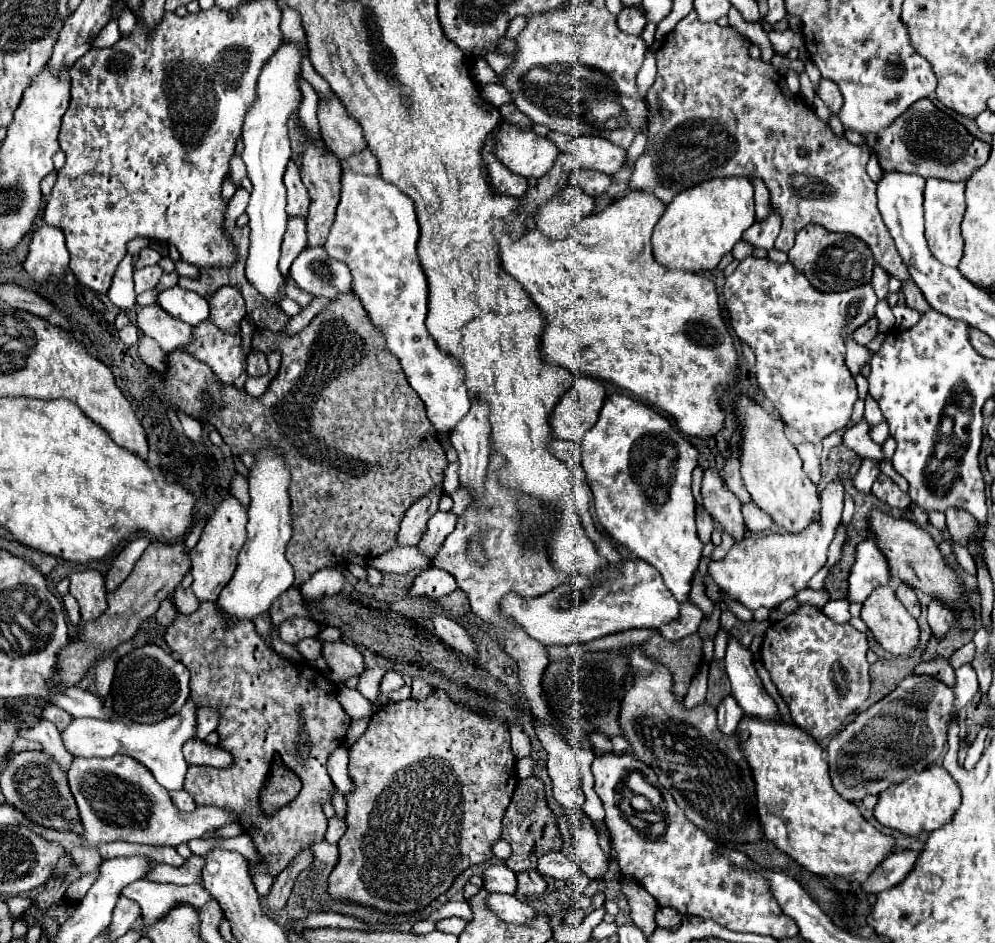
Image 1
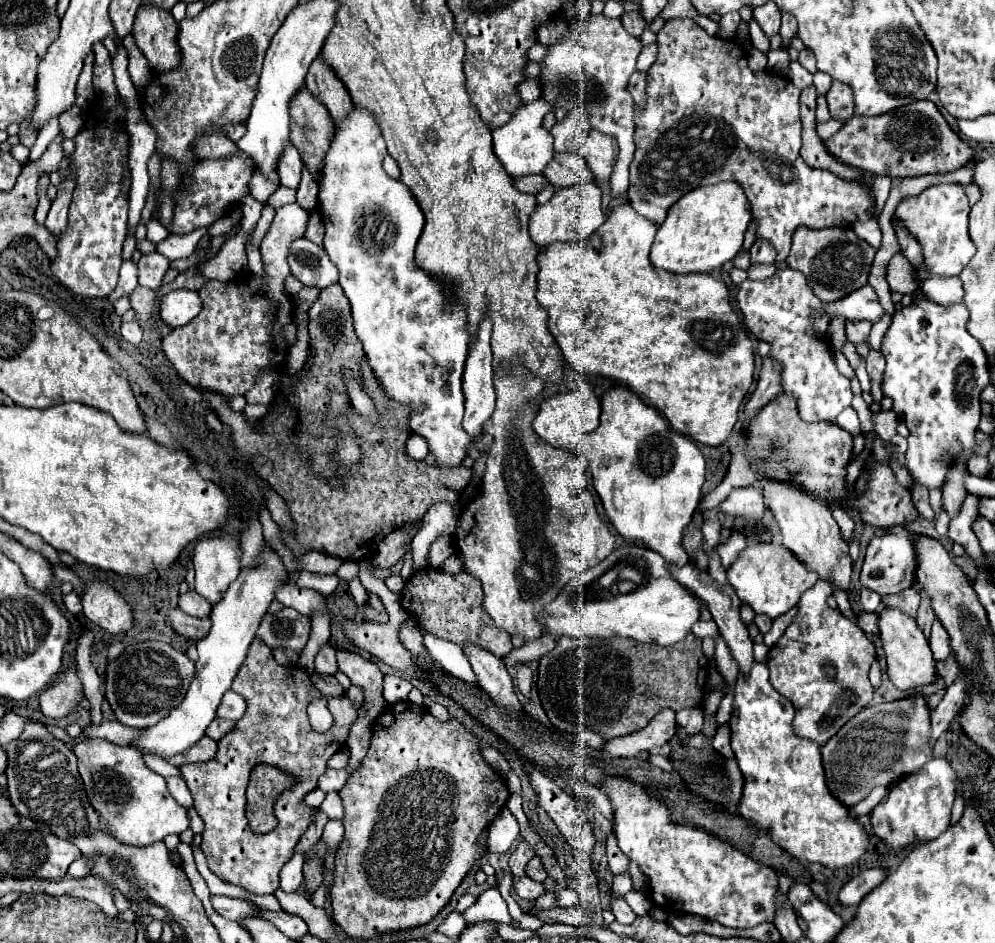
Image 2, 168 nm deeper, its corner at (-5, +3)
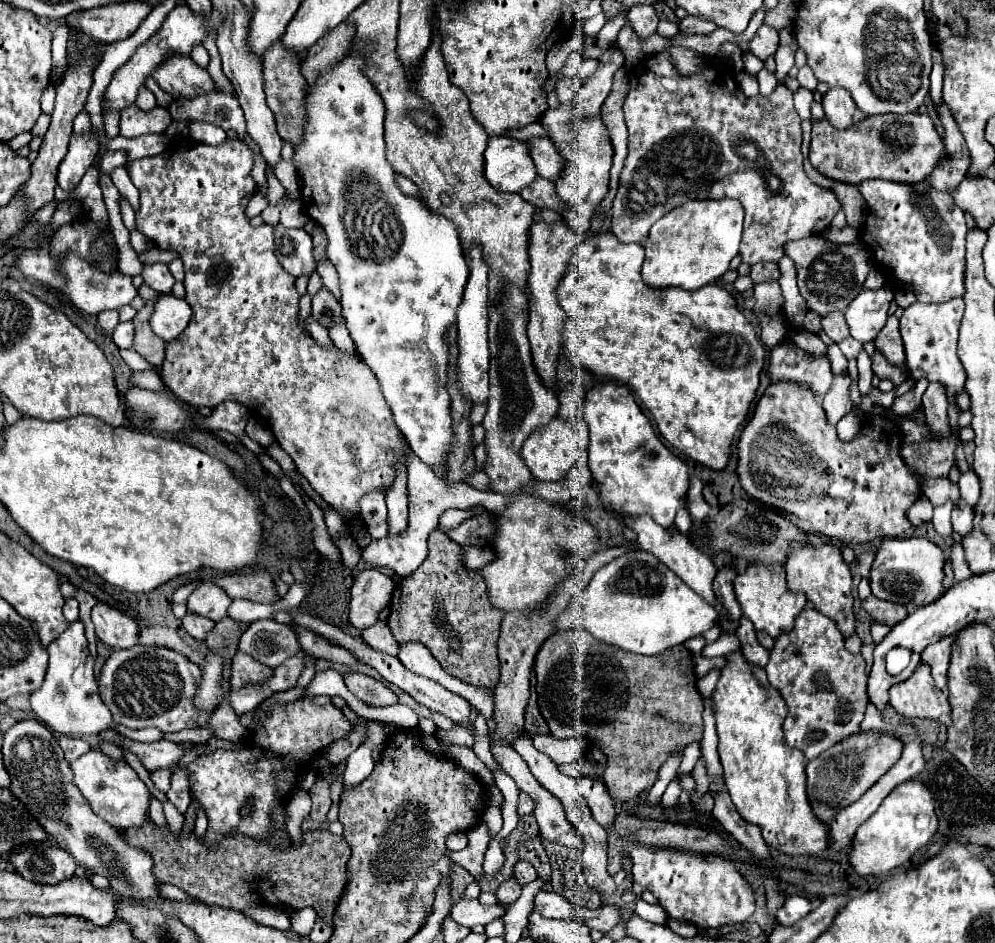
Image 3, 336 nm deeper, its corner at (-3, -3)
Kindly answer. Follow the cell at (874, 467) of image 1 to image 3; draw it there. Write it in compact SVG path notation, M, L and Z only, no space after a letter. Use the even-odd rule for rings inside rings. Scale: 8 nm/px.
M804 608L804 612L796 618L794 630L790 634L778 636L776 644L770 652L770 660L766 664L768 682L782 694L782 698L788 704L788 716L782 724L786 744L792 748L798 748L806 760L818 758L824 750L834 746L836 742L852 736L858 732L860 722L864 718L864 710L868 706L866 702L866 680L868 674L864 670L864 658L854 656L844 648L844 638L834 630L834 622L830 618L822 618L812 608Z

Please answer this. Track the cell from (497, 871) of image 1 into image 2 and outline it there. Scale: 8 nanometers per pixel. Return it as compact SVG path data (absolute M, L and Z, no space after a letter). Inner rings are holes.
M514 876L514 890L516 890L516 894L522 896L522 898L536 900L536 898L544 892L544 886L542 886L540 882L530 880L528 876Z

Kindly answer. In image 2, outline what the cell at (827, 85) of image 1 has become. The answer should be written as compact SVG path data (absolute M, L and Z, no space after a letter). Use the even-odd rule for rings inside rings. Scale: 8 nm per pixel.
M832 82L832 88L826 94L828 108L832 118L838 120L850 120L854 116L854 104L852 104L852 90L842 82Z

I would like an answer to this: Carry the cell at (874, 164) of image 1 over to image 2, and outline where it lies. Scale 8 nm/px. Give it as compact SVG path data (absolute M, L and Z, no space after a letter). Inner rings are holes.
M874 175L874 188L873 193L876 200L877 209L873 218L878 222L879 215L888 199L891 187L892 179L888 176Z

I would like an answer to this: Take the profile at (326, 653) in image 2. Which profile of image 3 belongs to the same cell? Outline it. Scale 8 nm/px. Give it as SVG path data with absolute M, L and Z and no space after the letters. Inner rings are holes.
M324 670L320 674L316 674L312 678L312 682L308 684L306 692L302 698L312 698L312 696L320 696L320 694L326 694L326 696L340 696L348 702L348 706L352 708L352 702L354 702L354 694L348 692L342 676L336 672L336 670Z

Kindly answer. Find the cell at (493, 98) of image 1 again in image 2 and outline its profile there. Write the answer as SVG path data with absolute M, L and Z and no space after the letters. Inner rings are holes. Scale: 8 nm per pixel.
M526 80L518 84L518 96L522 102L534 102L540 98L540 90L536 88L536 80Z

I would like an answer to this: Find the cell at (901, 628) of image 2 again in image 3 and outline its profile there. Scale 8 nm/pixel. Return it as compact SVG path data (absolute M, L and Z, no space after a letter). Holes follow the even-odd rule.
M922 664L914 670L914 674L906 682L892 686L890 706L906 720L922 718L936 722L942 716L950 714L948 696L934 686L930 668Z

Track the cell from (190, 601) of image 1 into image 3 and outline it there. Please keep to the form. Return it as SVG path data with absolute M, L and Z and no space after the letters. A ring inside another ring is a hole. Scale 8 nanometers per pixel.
M188 612L188 614L182 618L182 626L184 626L184 630L186 630L192 638L196 638L198 642L204 642L206 634L214 628L214 622L210 622L208 618L198 618L198 616L194 616L194 614Z

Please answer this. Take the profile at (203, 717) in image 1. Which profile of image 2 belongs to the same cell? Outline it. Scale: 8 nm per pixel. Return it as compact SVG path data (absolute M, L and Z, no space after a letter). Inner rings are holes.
M228 690L224 694L220 706L218 706L216 716L224 718L224 720L234 720L236 722L236 720L240 720L244 716L244 712L246 712L246 700L240 694Z

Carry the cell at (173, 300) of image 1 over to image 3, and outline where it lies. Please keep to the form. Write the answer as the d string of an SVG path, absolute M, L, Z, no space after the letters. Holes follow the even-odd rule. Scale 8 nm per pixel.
M164 294L154 302L154 312L150 316L152 332L164 342L172 342L190 322L192 308L186 300L172 294Z

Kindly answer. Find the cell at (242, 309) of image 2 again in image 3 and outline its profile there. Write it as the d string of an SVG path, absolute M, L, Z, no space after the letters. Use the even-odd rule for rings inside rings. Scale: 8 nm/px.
M180 140L172 142L166 152L158 154L158 156L148 156L148 158L140 158L134 160L128 166L128 176L132 180L132 184L138 188L140 192L140 210L136 212L136 230L142 232L148 240L152 240L152 244L156 244L162 250L172 250L178 252L180 258L188 258L184 260L184 286L186 286L186 302L192 308L192 320L186 326L186 330L166 346L166 360L162 364L162 380L164 384L186 404L198 408L198 406L208 406L208 408L216 408L222 402L234 400L244 404L248 410L256 412L258 416L262 416L264 420L270 422L272 432L278 440L278 444L282 446L284 452L288 452L288 456L294 460L296 470L310 482L310 486L314 488L316 494L322 496L324 502L328 502L342 518L346 516L354 516L360 512L360 498L372 490L382 490L386 492L396 478L396 460L402 460L406 464L406 450L408 444L404 440L404 436L400 434L394 418L392 418L392 410L388 408L384 394L380 390L380 384L376 380L376 376L372 374L372 370L368 368L368 364L360 358L360 354L346 354L340 348L322 348L298 322L298 302L300 302L300 294L296 292L294 286L294 276L288 274L280 262L274 256L274 225L262 224L259 227L250 226L248 216L244 214L244 208L248 204L248 200L257 191L256 182L250 176L252 170L252 152L250 148L242 142L242 140L224 140L224 144L220 146L210 146L210 144L196 144L192 148L186 148L180 144Z

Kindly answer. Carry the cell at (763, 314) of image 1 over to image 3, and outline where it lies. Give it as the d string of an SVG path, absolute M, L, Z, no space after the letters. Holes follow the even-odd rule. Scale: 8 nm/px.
M890 288L862 290L844 310L850 326L850 336L862 344L874 340L886 324L892 300L894 292Z

